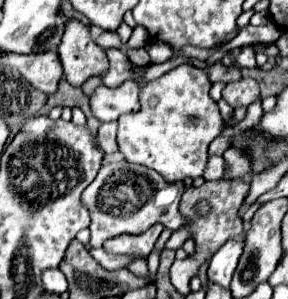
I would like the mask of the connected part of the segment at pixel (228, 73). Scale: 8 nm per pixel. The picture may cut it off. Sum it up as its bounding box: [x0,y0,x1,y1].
[207,62,241,82]

